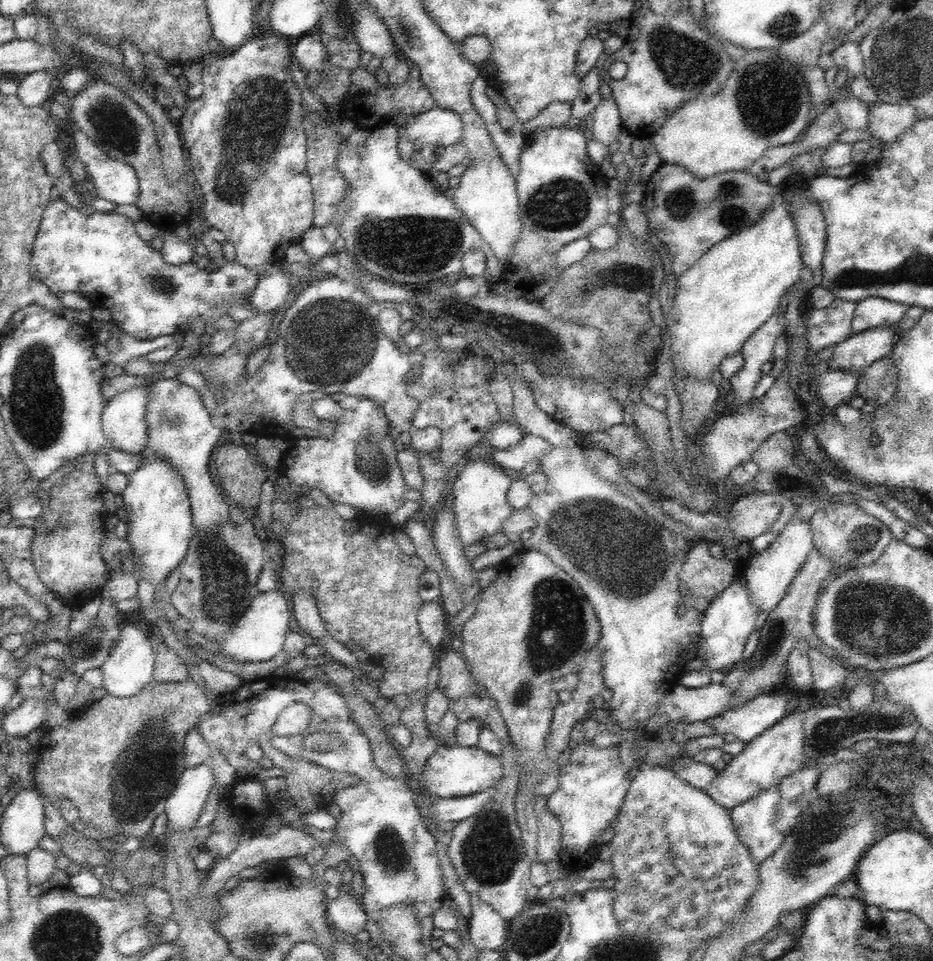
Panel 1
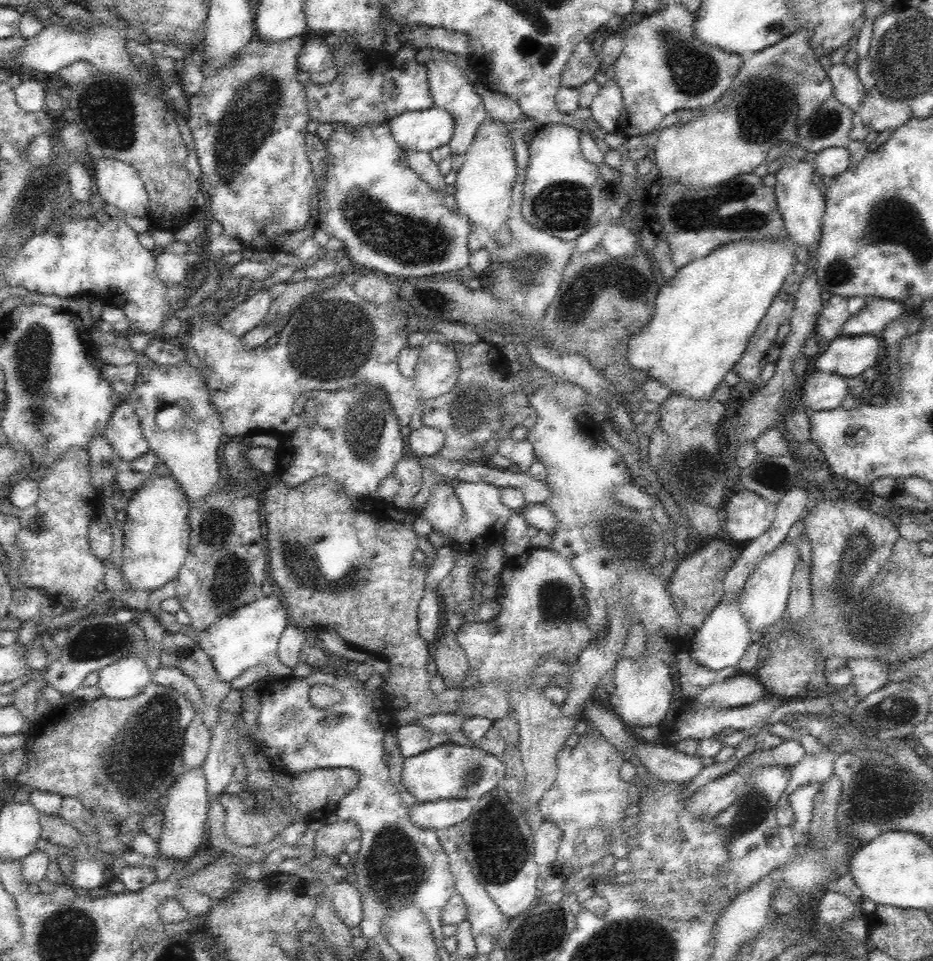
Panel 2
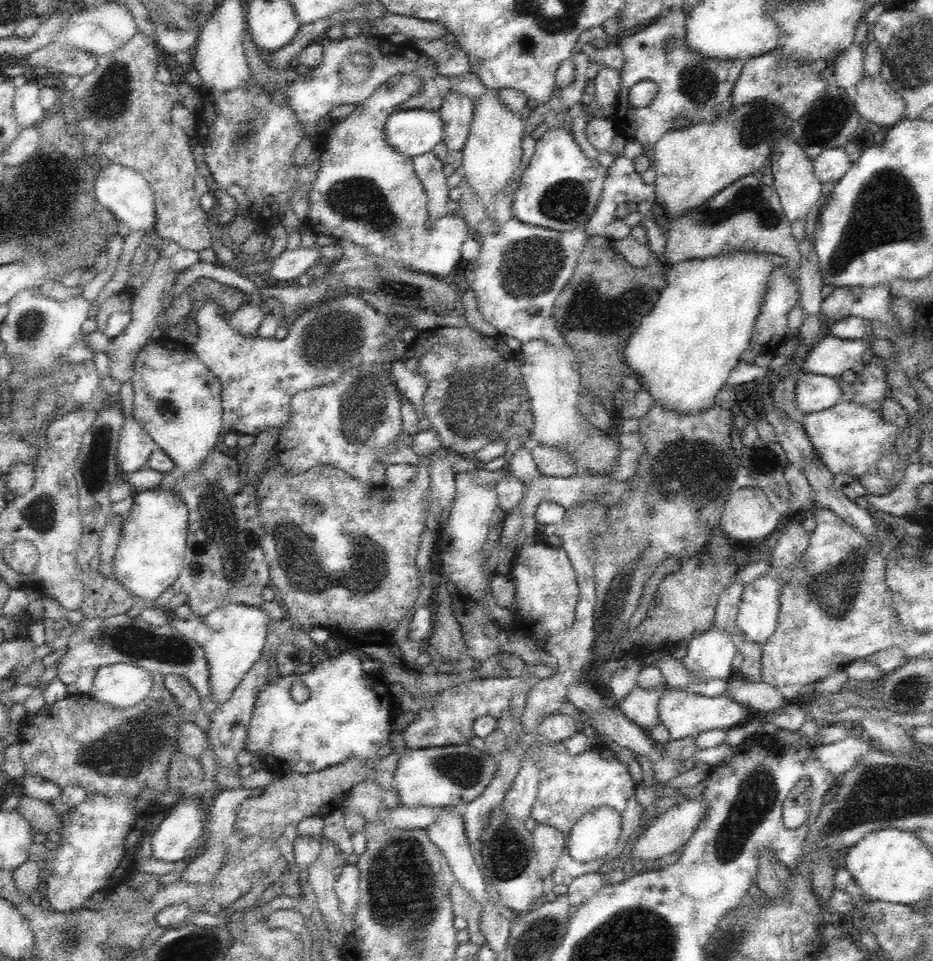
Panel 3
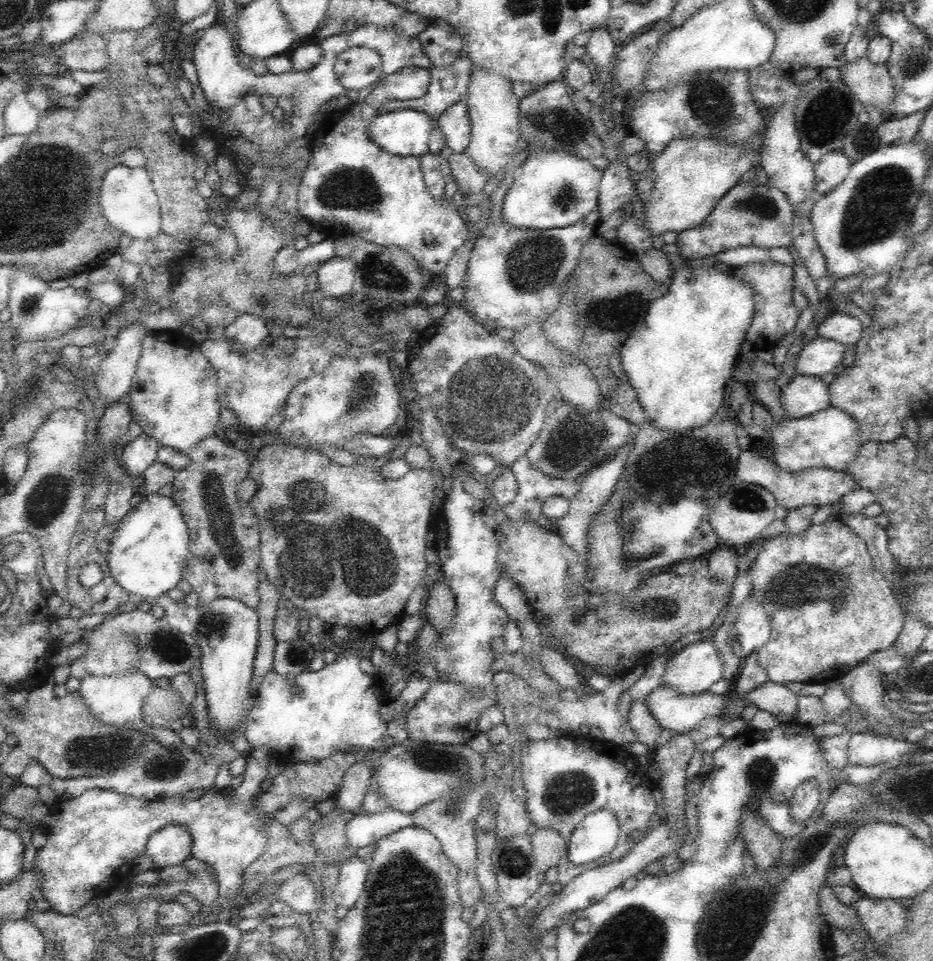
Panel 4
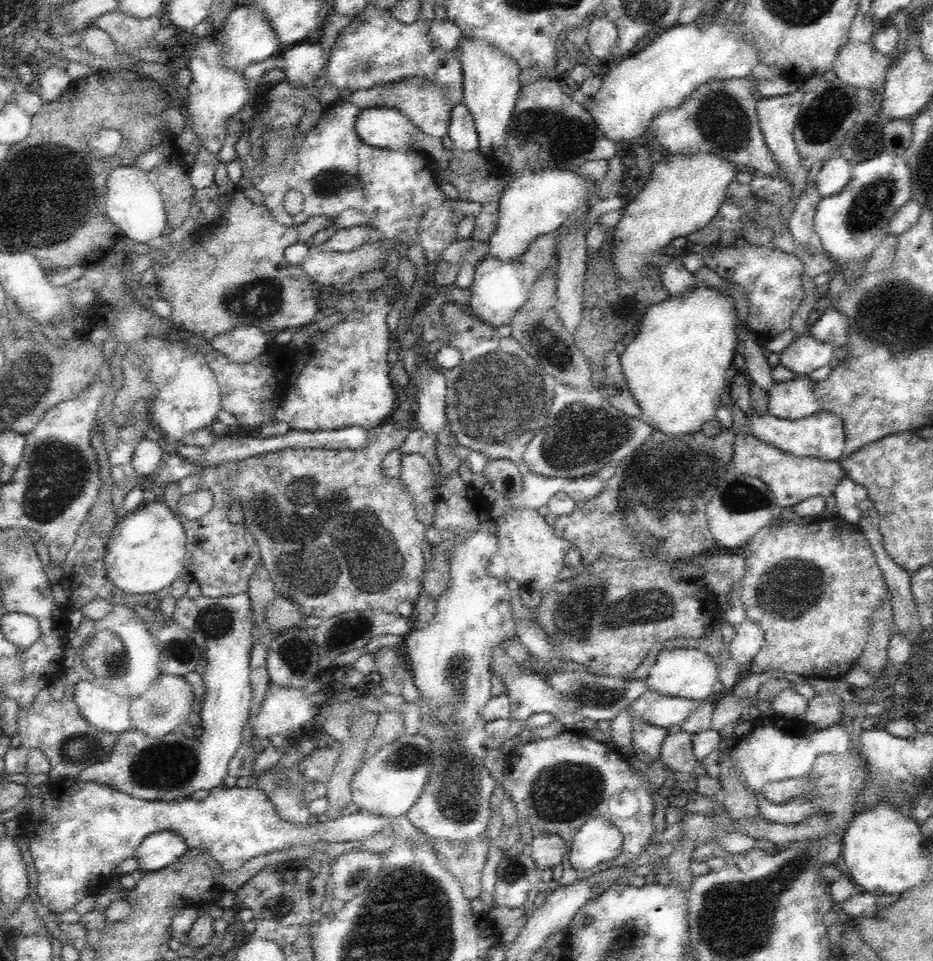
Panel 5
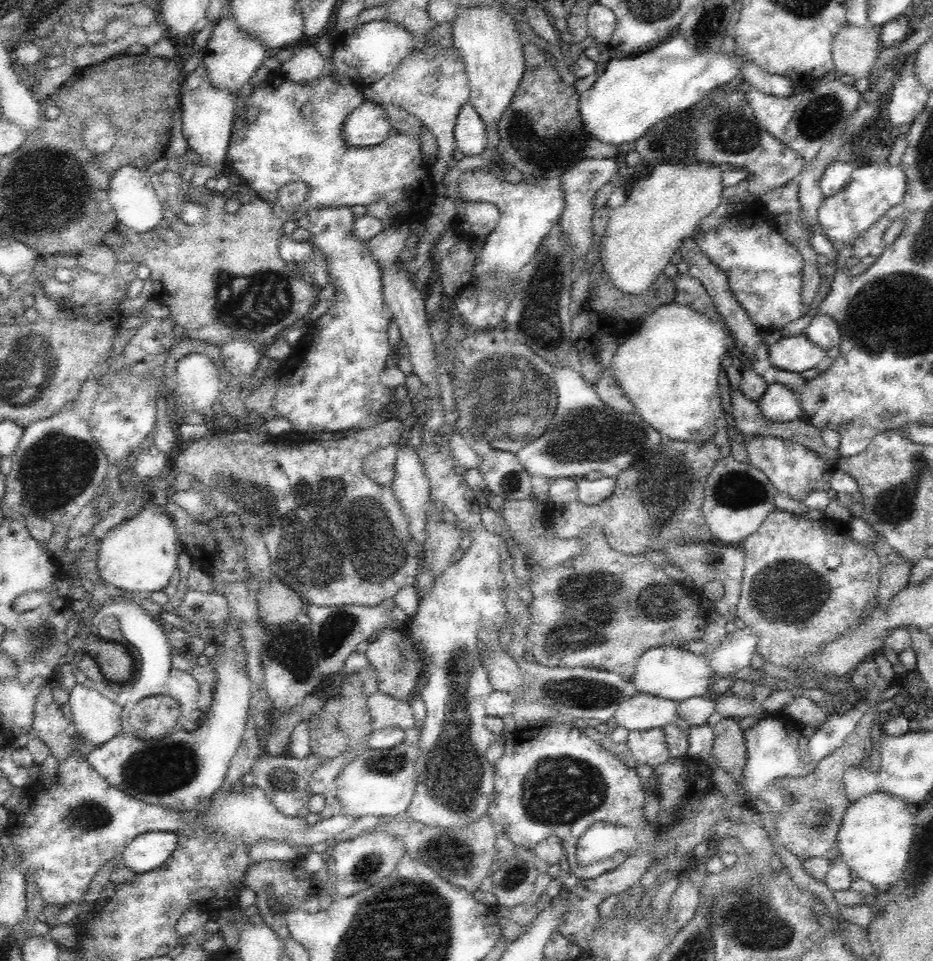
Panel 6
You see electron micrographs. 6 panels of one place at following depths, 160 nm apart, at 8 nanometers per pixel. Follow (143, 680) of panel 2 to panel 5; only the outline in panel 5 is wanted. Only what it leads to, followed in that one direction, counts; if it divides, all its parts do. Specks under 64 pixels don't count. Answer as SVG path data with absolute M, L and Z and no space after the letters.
M79 680L74 686L74 701L84 720L96 730L102 730L107 734L120 735L120 732L132 729L129 710L131 706L130 698L117 694L114 690L103 686L102 683L96 684Z

